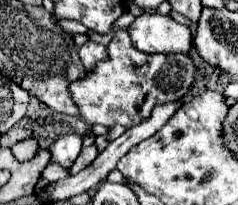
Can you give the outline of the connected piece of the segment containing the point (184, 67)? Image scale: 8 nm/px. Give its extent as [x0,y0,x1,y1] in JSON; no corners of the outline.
[70,30,198,128]

